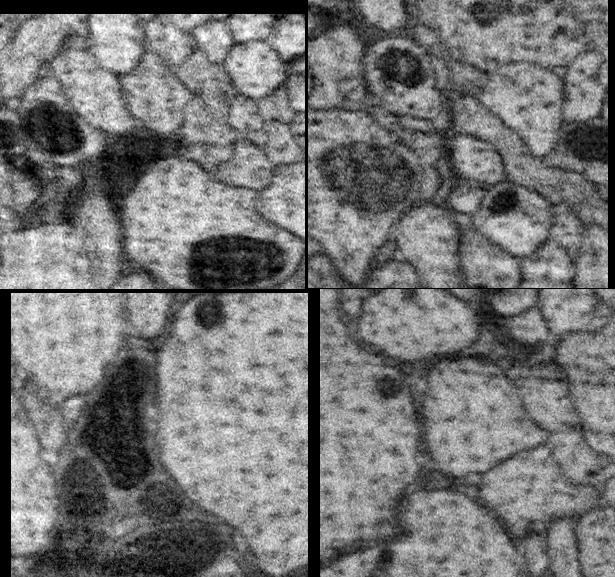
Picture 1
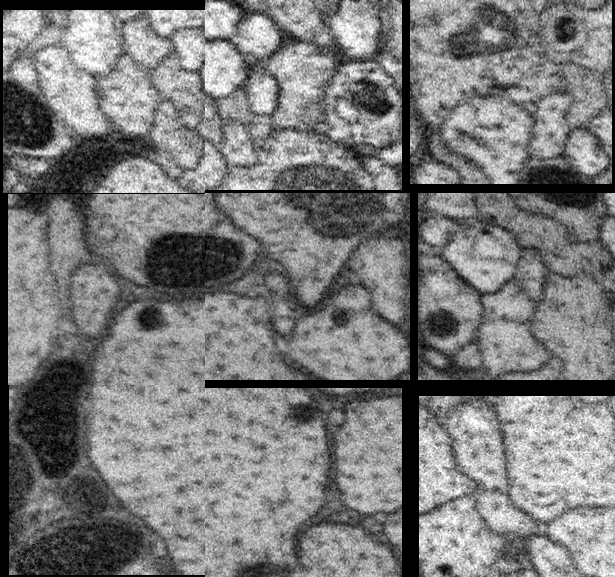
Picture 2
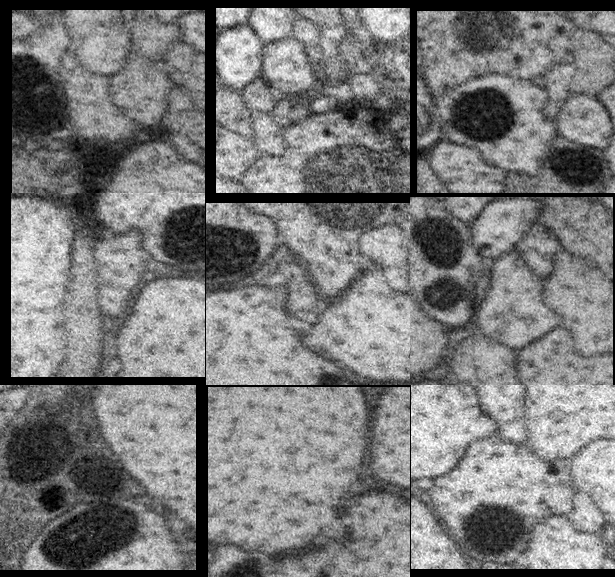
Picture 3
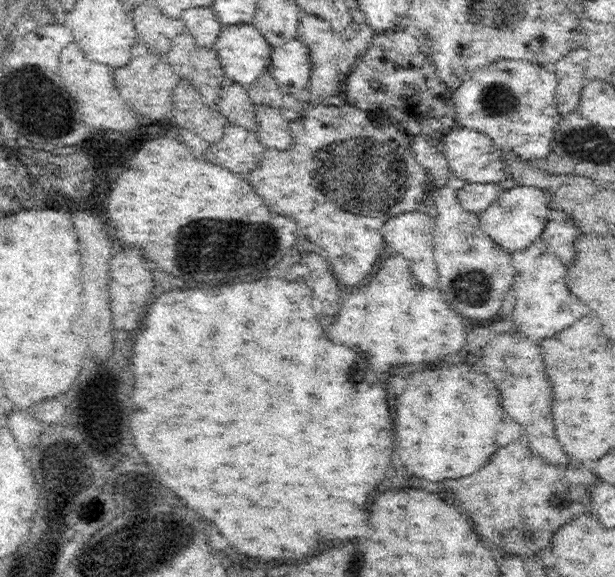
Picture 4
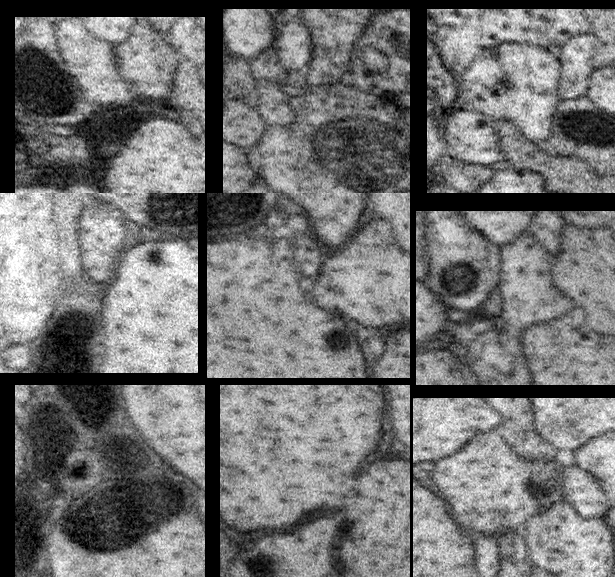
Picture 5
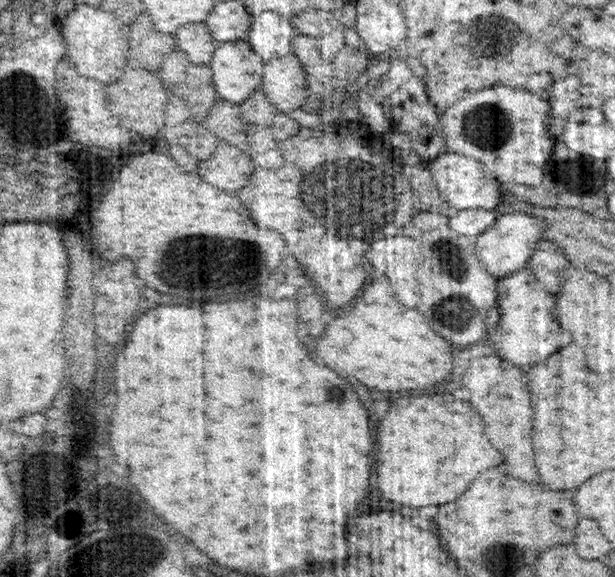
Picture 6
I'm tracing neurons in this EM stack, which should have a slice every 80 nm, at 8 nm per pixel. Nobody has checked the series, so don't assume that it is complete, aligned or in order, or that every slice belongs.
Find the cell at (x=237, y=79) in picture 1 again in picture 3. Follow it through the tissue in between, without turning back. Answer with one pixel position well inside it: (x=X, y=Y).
(x=238, y=53)

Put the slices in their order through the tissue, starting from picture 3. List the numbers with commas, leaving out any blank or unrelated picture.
3, 6, 4, 5, 2, 1

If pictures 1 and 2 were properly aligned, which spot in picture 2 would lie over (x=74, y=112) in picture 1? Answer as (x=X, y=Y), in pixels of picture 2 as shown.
(x=41, y=104)

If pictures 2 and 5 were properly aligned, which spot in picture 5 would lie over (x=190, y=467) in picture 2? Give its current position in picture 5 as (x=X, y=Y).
(x=225, y=419)

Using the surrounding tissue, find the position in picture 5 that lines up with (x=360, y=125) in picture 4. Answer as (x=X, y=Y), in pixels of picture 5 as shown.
(x=365, y=104)

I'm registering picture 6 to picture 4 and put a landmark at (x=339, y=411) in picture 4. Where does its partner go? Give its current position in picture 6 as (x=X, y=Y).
(x=316, y=432)

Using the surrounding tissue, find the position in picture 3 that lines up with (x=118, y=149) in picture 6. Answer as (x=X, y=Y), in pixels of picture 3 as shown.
(x=118, y=137)

